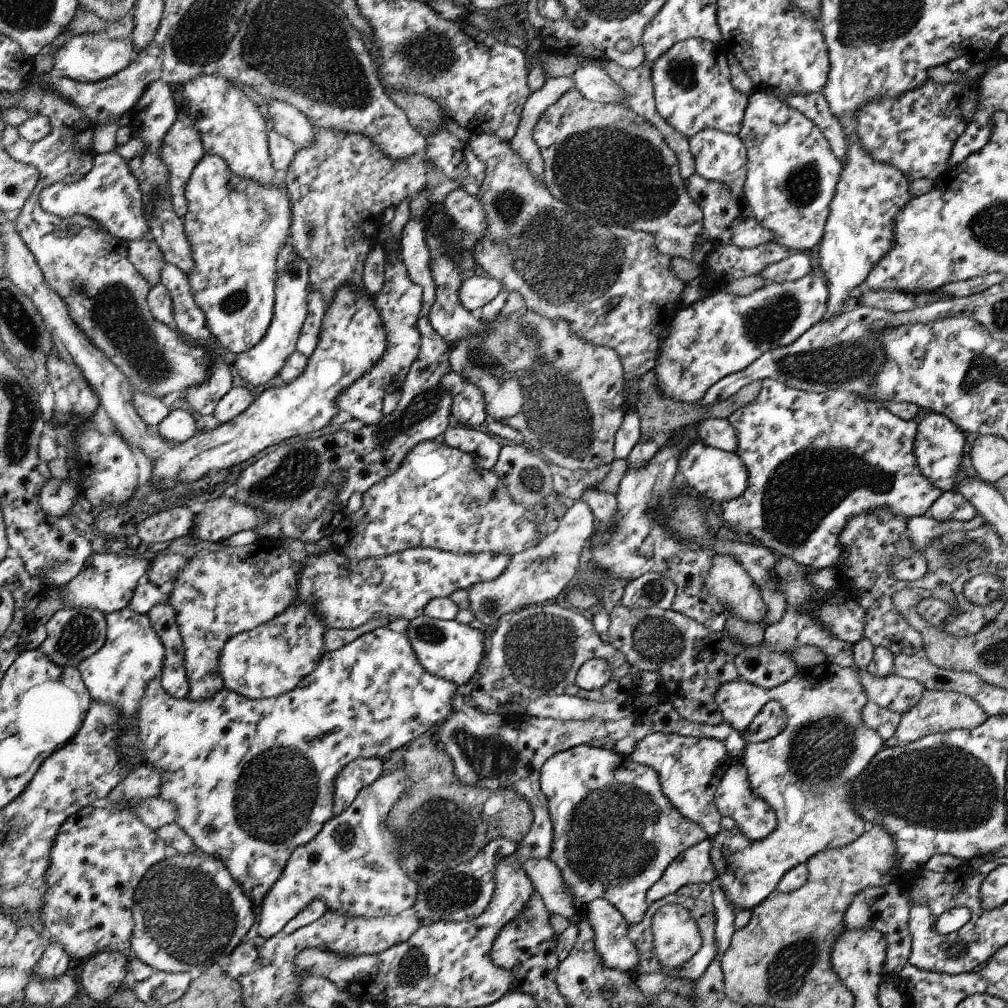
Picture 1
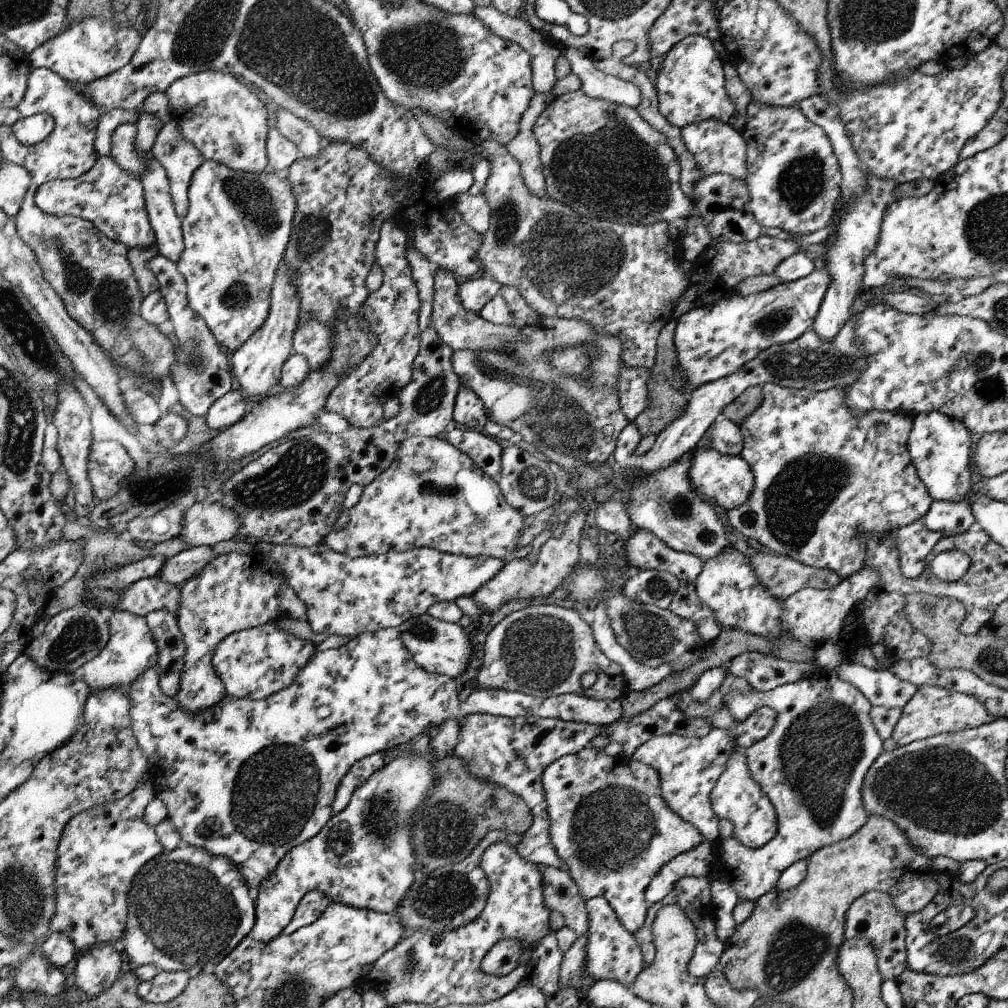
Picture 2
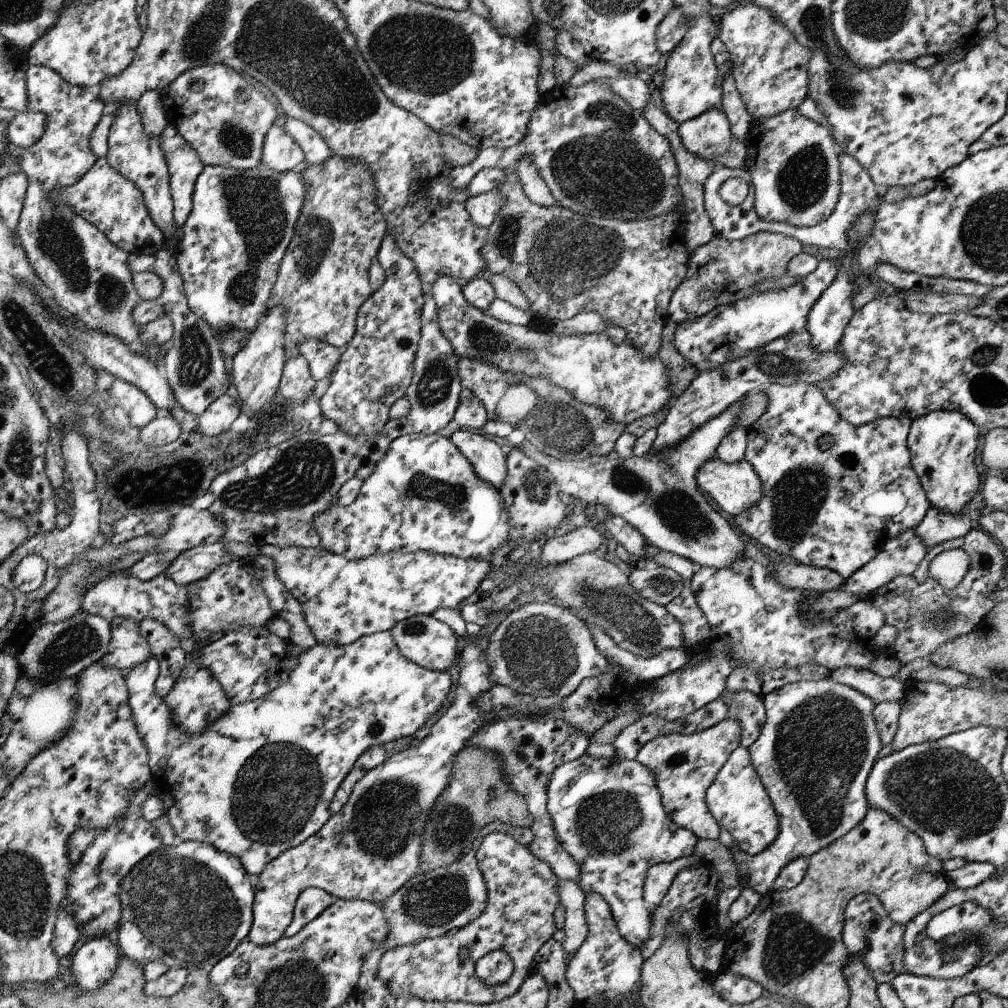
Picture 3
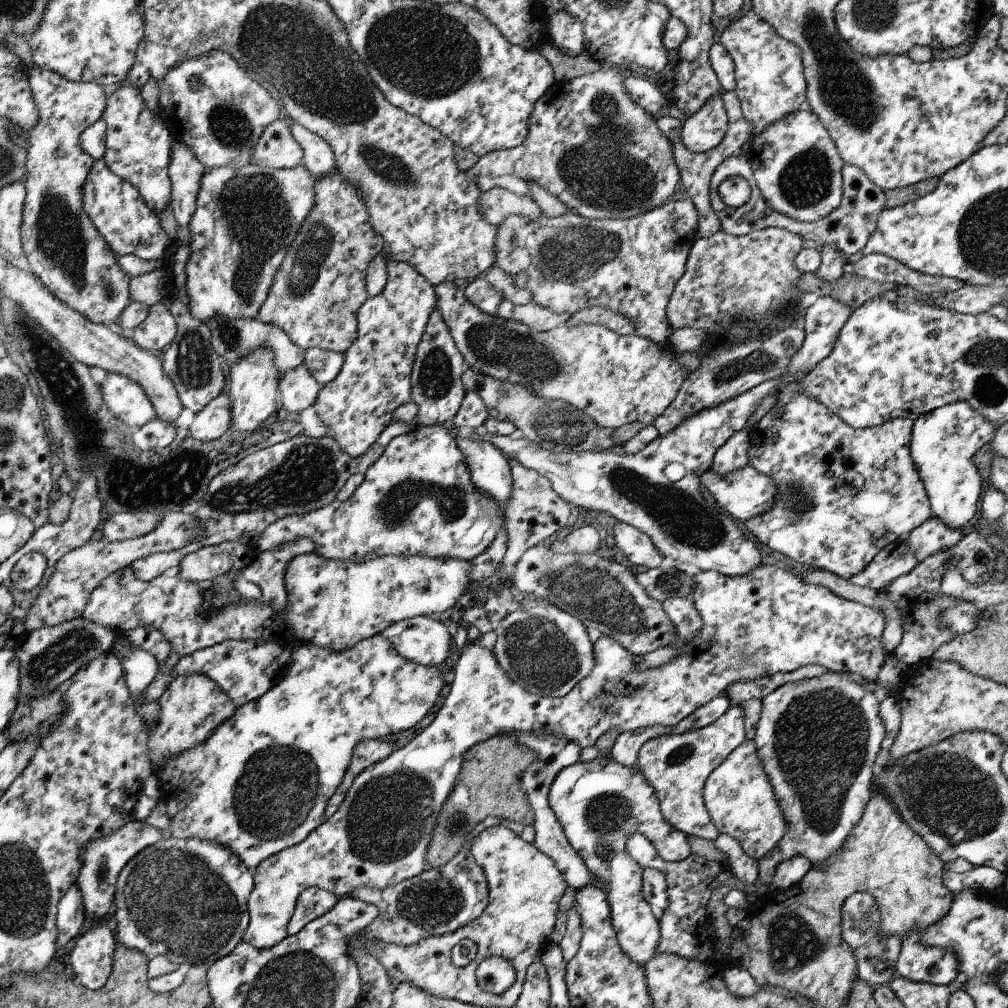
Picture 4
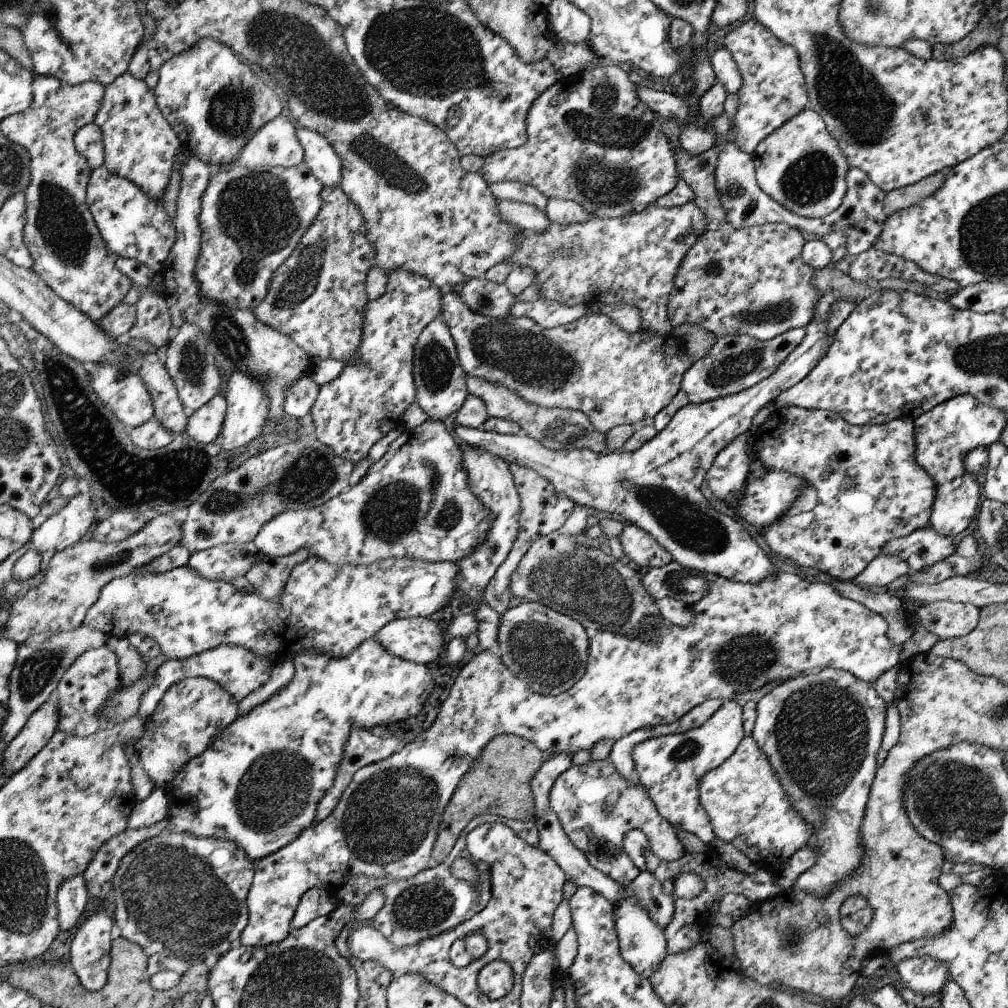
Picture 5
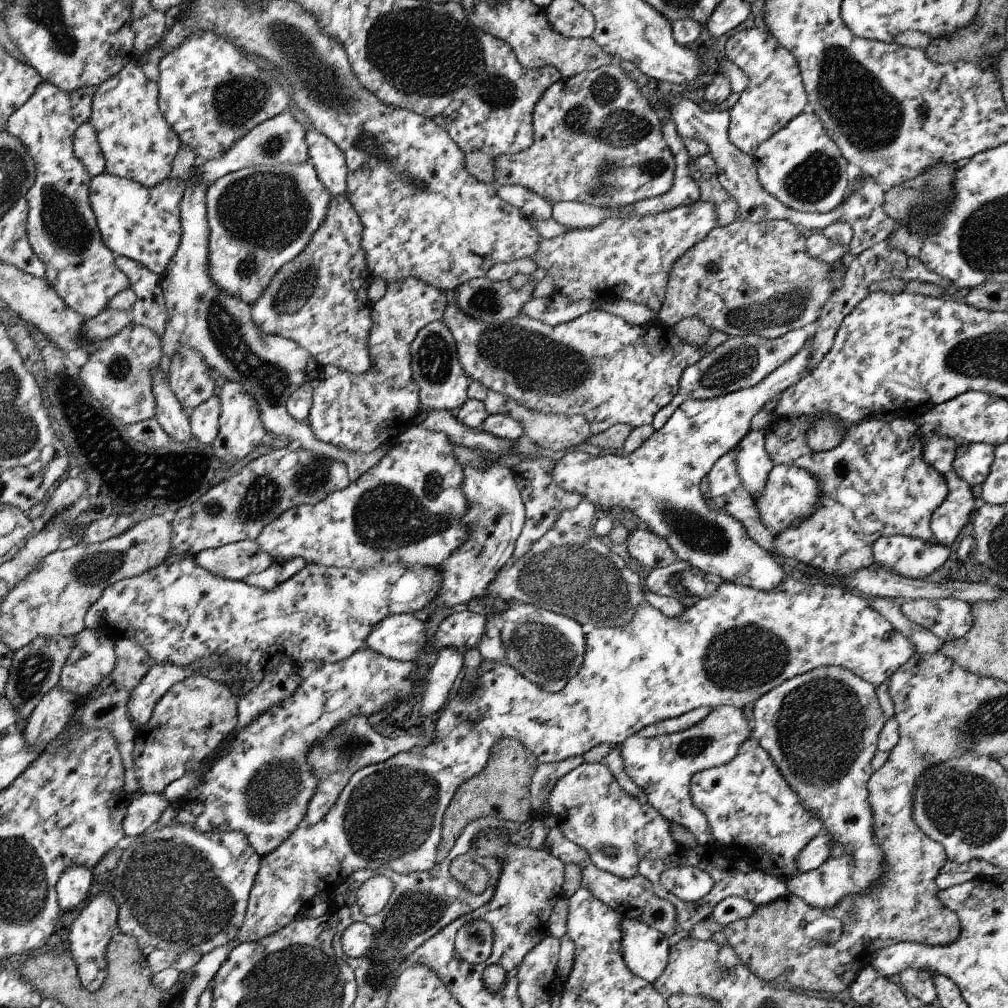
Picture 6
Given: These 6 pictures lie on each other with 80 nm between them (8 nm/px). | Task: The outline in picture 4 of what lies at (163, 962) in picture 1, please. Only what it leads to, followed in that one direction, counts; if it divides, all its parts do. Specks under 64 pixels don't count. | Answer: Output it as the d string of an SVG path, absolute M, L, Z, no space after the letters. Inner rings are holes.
M169 837L168 839L159 840L157 843L146 847L141 853L135 856L118 874L115 884L115 910L111 916L111 925L113 927L113 935L115 935L117 943L121 943L125 948L136 950L141 953L148 961L159 955L166 955L169 962L175 963L181 974L185 975L191 964L207 964L210 965L217 959L227 956L242 940L245 929L249 926L249 907L247 907L250 892L254 888L254 877L242 859L233 854L228 848L217 844L216 842L201 840L198 838L176 839Z

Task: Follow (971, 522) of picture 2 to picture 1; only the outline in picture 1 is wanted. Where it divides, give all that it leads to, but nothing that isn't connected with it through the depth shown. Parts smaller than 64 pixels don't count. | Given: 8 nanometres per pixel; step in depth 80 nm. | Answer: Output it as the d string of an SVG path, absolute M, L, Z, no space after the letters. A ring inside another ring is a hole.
M957 491L943 492L927 514L940 523L955 520L955 522L969 522L976 516L975 508Z

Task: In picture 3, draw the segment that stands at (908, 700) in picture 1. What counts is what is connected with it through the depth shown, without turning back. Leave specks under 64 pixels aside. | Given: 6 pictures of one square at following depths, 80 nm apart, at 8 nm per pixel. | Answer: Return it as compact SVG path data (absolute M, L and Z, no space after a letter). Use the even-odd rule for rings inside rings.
M852 666L841 667L830 672L829 678L867 695L875 702L901 703L906 696L906 686L897 676L881 677L869 669L856 669Z

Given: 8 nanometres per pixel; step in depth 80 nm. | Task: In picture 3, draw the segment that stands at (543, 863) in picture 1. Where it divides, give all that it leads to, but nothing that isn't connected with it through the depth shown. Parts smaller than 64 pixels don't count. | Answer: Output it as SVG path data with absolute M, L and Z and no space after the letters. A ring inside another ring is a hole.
M557 879L558 905L563 906L565 938L561 942L566 956L571 956L579 948L588 933L583 905L584 894L580 886L572 880Z

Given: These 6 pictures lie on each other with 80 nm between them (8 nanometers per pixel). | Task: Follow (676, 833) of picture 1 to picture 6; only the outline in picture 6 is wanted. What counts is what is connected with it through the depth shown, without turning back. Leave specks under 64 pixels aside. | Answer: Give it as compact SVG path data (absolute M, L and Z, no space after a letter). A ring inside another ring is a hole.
M583 762L560 776L549 791L546 804L547 810L555 817L561 834L587 852L590 863L596 869L611 873L620 879L634 877L637 873L638 862L643 857L665 860L675 854L679 847L669 832L670 822L647 802L642 803L639 799L627 794L601 762ZM621 918L623 962L635 975L653 984L669 960L667 936L636 918Z

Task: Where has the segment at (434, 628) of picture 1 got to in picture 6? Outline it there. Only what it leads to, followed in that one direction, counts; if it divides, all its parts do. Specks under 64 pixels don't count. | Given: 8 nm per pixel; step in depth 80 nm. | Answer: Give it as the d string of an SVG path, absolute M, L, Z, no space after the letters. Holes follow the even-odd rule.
M413 614L391 615L375 626L367 637L365 647L369 647L387 658L413 662L418 654L425 653L428 650L428 643L425 640L426 625L427 623L419 621L417 616Z

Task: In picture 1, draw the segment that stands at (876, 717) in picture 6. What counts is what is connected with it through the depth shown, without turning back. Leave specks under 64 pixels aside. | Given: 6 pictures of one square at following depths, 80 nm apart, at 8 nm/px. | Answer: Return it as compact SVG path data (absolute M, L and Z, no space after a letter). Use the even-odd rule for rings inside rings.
M825 660L813 668L798 670L789 681L769 689L757 687L741 679L737 682L727 682L717 688L713 700L723 723L727 723L739 732L739 735L743 730L747 730L753 718L771 700L779 702L786 716L785 728L777 736L760 743L744 744L741 759L749 776L751 790L755 790L759 798L769 803L777 816L777 828L769 837L759 842L749 842L737 827L719 830L717 837L709 839L709 858L725 898L735 912L739 909L751 911L774 893L778 881L789 868L805 864L821 850L846 846L863 834L867 823L854 810L852 787L879 752L881 736L863 722L862 710L867 700L865 688L859 682L854 666L841 667Z

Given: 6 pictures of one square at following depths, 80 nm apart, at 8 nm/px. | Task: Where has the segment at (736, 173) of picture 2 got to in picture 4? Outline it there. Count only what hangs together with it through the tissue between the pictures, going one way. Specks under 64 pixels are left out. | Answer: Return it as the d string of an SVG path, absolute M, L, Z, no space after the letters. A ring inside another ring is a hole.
M720 96L709 98L697 113L683 118L681 139L690 152L705 152L721 142L727 130L727 118Z

